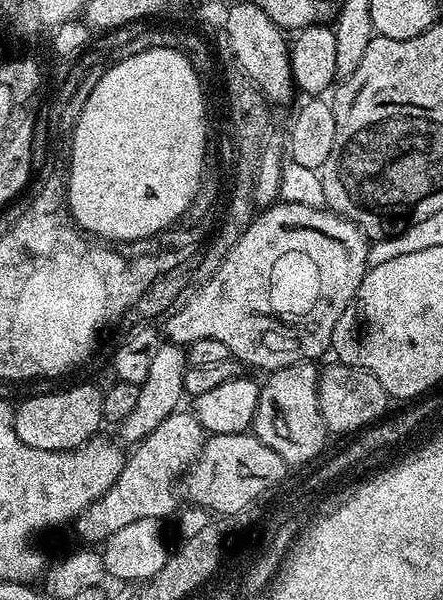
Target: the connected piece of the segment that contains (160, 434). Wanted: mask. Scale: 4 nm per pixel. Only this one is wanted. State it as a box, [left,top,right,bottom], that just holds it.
[73,409,205,545]

